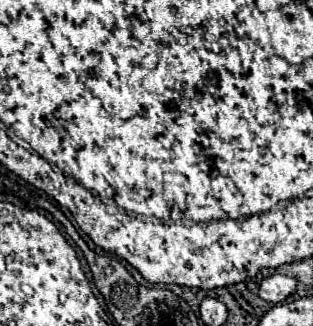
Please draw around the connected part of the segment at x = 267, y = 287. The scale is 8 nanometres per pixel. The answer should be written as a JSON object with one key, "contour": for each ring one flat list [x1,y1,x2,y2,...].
{"contour":[[273,274,265,278,259,286,259,296,271,304,285,302,293,292,295,292,295,280,283,274]]}

